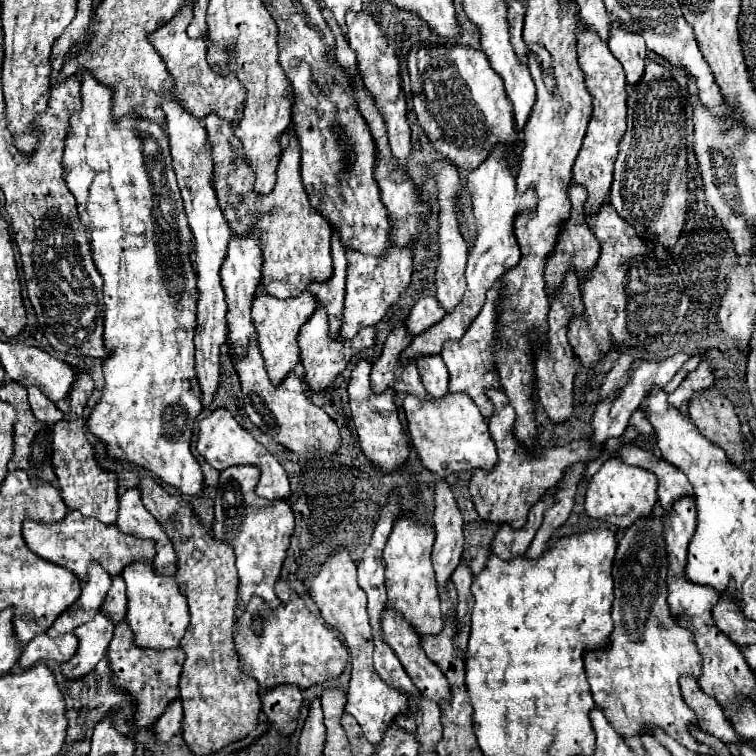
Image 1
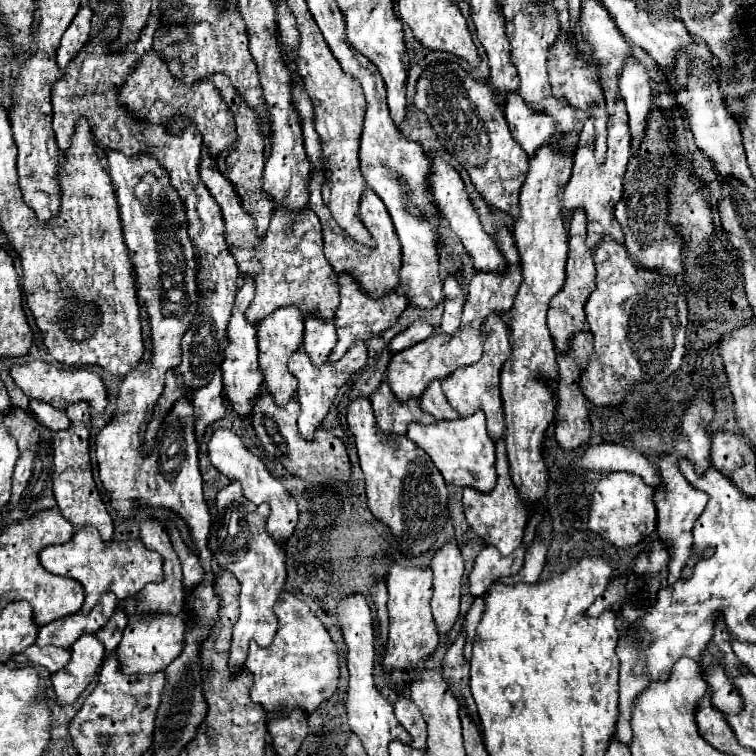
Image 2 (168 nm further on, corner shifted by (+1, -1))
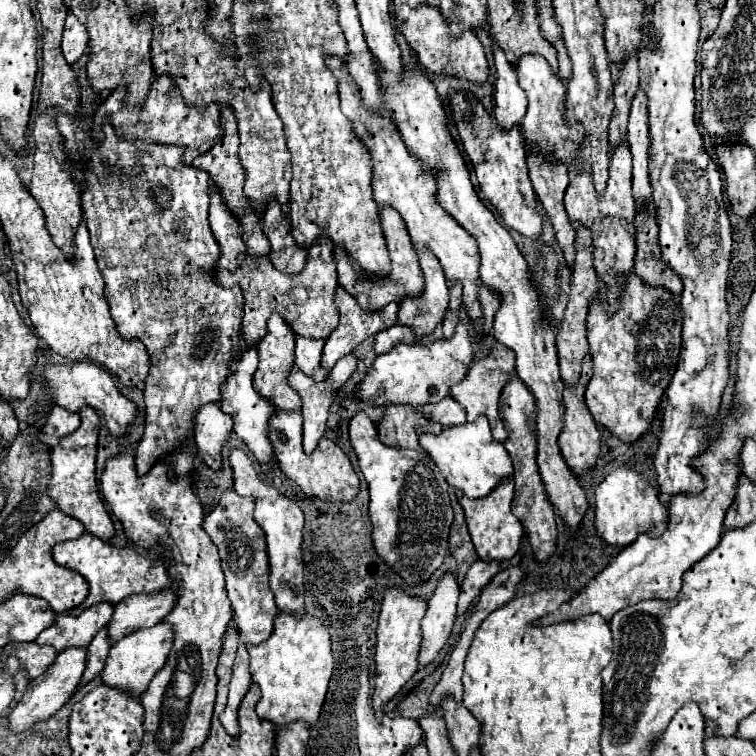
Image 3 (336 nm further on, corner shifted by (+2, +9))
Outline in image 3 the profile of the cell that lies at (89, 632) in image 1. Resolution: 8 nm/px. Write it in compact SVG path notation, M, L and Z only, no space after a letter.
M69 648L69 650L61 652L57 656L57 660L53 662L53 666L43 676L29 682L27 692L23 694L23 698L7 714L7 722L9 722L11 732L17 732L17 734L25 732L25 730L33 728L37 722L43 722L49 716L53 716L77 690L77 684L81 680L83 670L85 670L85 650L83 648Z

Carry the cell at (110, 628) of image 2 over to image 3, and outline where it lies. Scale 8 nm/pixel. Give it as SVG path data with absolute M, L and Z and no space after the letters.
M107 628L99 630L99 634L93 638L93 642L89 644L87 648L87 666L85 666L85 672L83 672L83 678L79 682L79 690L91 682L95 676L101 674L103 666L105 666L105 660L107 660L107 654L111 650L111 644L107 640Z

